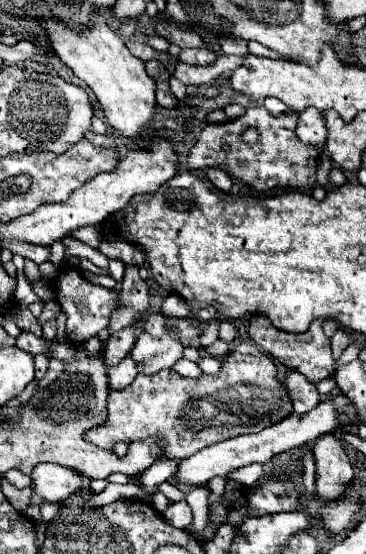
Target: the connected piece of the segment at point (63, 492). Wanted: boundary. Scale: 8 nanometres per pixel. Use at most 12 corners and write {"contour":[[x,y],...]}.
{"contour":[[55,463],[31,471],[31,503],[57,503],[83,477]]}

